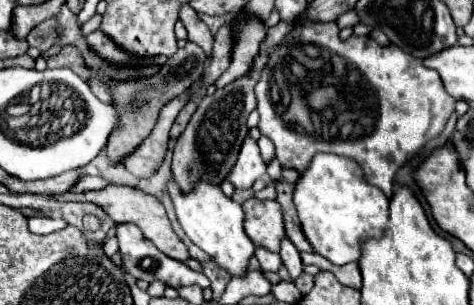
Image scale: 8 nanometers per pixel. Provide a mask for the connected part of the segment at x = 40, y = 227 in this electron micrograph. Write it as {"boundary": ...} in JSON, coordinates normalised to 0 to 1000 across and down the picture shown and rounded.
{"boundary":[[[95,708],[61,715],[61,754],[65,754],[70,767],[82,767],[82,774],[112,767],[112,761],[120,761],[120,754],[129,754],[129,748],[137,748],[137,741],[141,741],[141,728],[129,721],[129,715],[120,715],[120,721],[95,715]]]}

